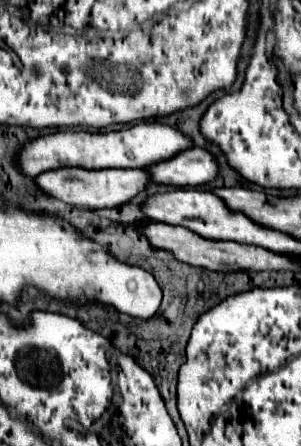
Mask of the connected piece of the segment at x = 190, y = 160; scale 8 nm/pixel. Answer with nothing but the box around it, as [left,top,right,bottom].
[148,149,218,187]

